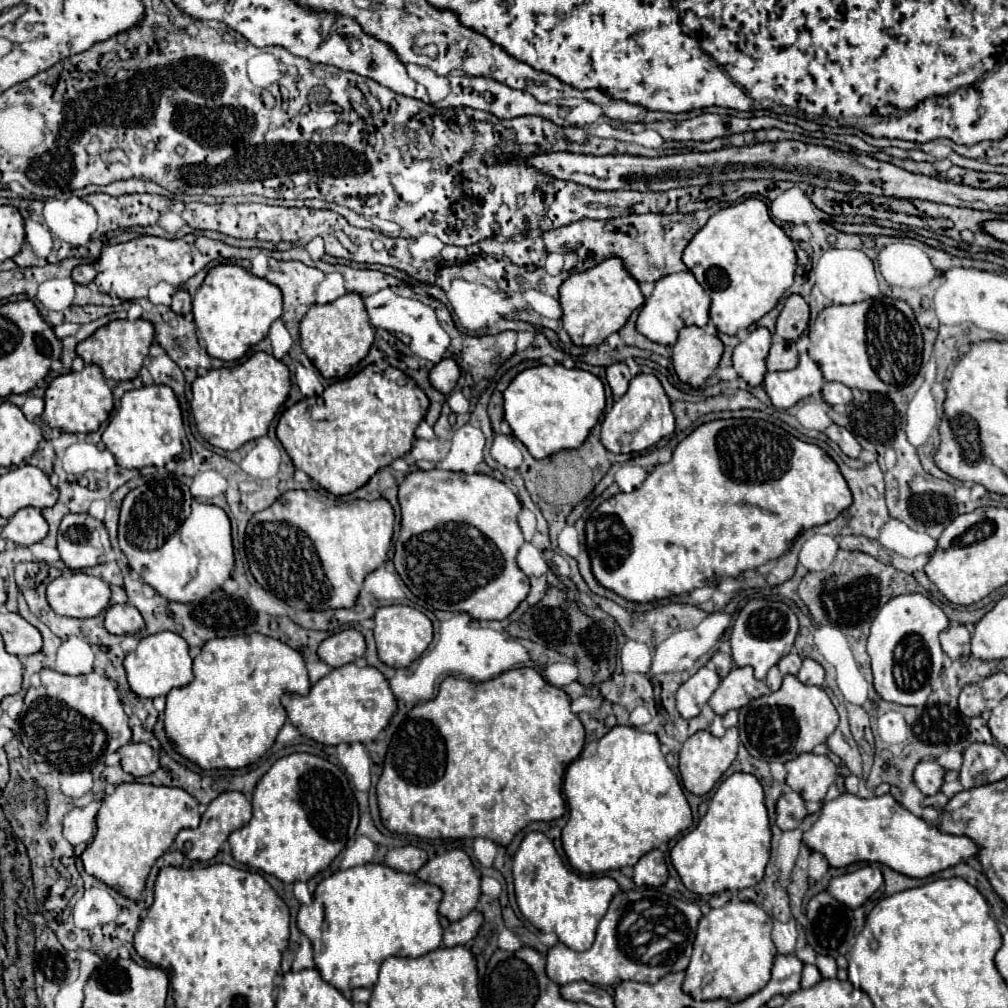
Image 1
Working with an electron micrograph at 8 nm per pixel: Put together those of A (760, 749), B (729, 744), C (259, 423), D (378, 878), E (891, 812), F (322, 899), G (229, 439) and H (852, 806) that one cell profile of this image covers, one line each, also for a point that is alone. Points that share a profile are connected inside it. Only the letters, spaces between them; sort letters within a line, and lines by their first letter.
A
B
C G
D F
E H

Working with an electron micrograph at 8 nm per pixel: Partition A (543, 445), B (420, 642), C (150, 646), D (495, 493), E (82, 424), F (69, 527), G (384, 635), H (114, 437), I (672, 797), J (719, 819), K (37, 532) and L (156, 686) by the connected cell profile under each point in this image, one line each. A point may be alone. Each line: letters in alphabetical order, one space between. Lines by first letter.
A
B G
C L
D
E
F
H
I
J
K

